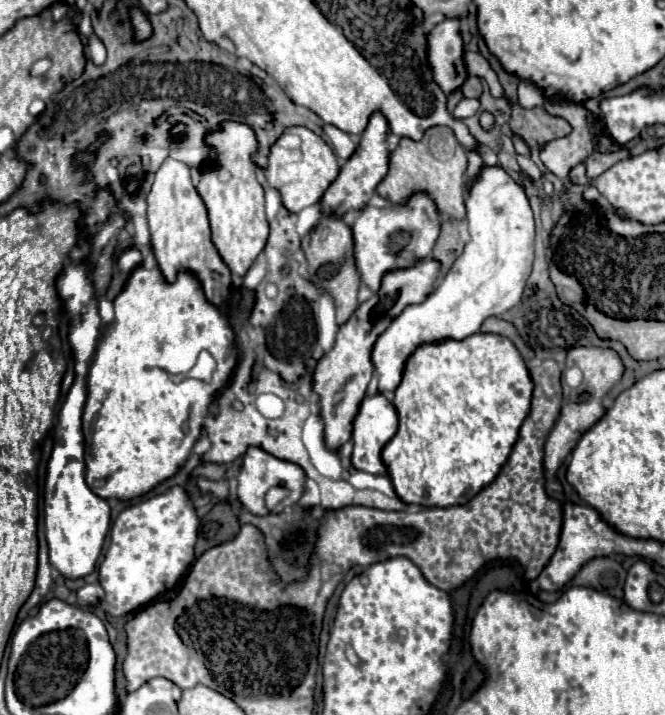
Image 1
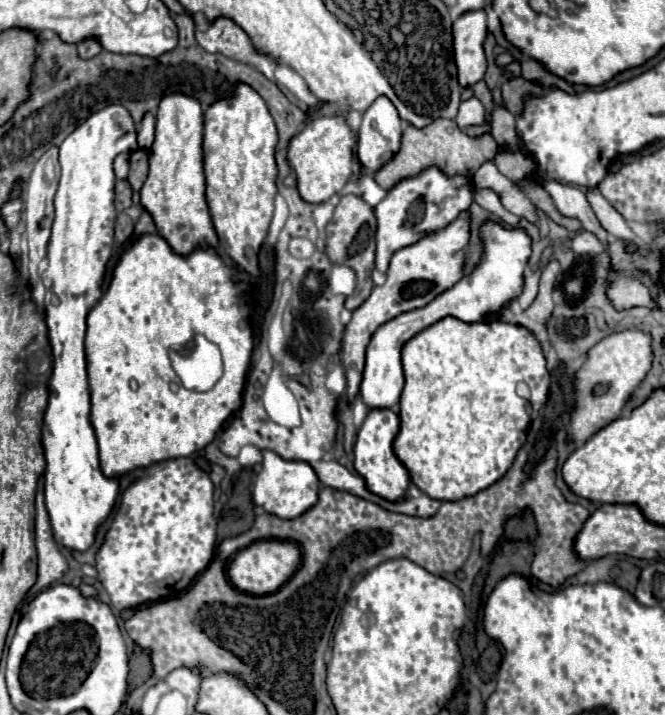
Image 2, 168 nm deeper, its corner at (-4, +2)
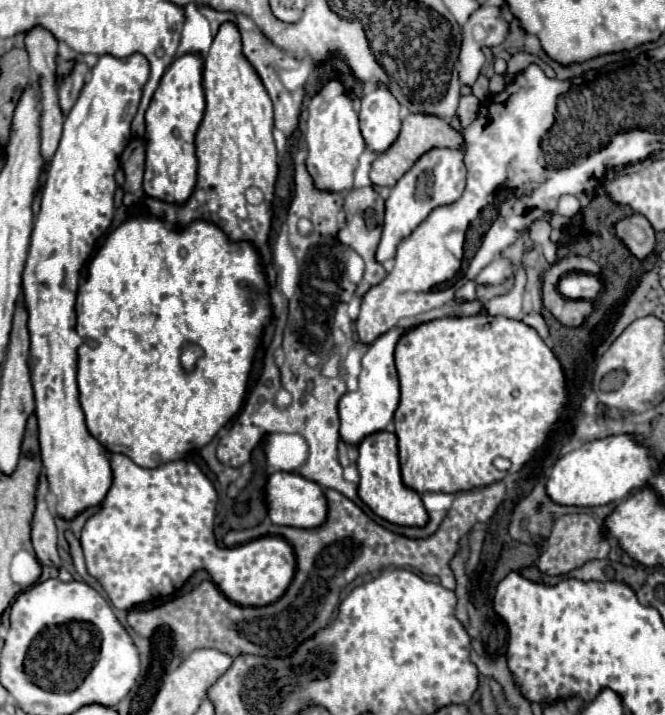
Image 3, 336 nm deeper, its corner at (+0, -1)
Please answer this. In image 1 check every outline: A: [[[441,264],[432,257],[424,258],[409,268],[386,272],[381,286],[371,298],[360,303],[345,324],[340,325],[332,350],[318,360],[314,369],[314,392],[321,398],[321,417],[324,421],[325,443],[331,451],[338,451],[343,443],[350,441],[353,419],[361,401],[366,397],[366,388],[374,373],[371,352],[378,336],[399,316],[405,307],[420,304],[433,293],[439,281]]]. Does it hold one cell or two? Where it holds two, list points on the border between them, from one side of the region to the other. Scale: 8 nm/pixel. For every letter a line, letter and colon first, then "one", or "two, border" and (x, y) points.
A: one

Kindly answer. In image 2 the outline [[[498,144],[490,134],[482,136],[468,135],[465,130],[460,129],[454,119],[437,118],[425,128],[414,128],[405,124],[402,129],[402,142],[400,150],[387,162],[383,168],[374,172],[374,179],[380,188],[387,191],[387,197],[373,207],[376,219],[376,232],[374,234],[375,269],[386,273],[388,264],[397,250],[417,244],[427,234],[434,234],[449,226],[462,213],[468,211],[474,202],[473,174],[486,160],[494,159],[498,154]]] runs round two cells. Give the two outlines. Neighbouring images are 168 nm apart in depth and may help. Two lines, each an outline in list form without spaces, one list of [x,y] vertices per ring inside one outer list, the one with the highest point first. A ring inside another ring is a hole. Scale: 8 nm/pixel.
[[[437,118],[421,129],[405,124],[402,129],[400,150],[383,168],[374,172],[374,179],[380,188],[389,191],[401,180],[419,176],[421,172],[432,167],[439,168],[447,177],[461,175],[473,177],[486,160],[495,158],[498,151],[498,144],[495,143],[493,136],[490,134],[474,137],[468,135],[465,130],[460,129],[454,119]]]
[[[432,167],[419,176],[405,178],[387,191],[387,197],[373,207],[376,219],[374,234],[375,269],[386,273],[388,264],[397,250],[417,244],[427,234],[434,234],[449,226],[474,202],[474,182],[470,176],[447,177],[439,168]]]

